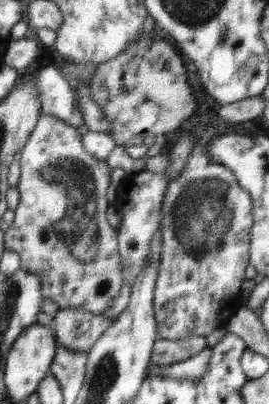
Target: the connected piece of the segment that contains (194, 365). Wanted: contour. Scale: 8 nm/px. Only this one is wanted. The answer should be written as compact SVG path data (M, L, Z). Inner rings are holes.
M204 347L195 356L182 360L170 367L160 369L160 366L153 366L149 363L147 375L171 377L179 380L187 379L195 382L201 380L208 370L209 358L211 358L211 348Z

